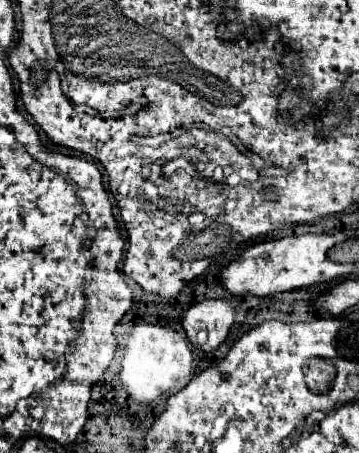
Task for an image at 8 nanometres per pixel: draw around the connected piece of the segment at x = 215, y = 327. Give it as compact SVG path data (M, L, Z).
M206 298L188 308L182 318L182 328L186 330L188 340L202 348L204 352L216 350L228 336L230 326L234 324L236 306L228 298Z

